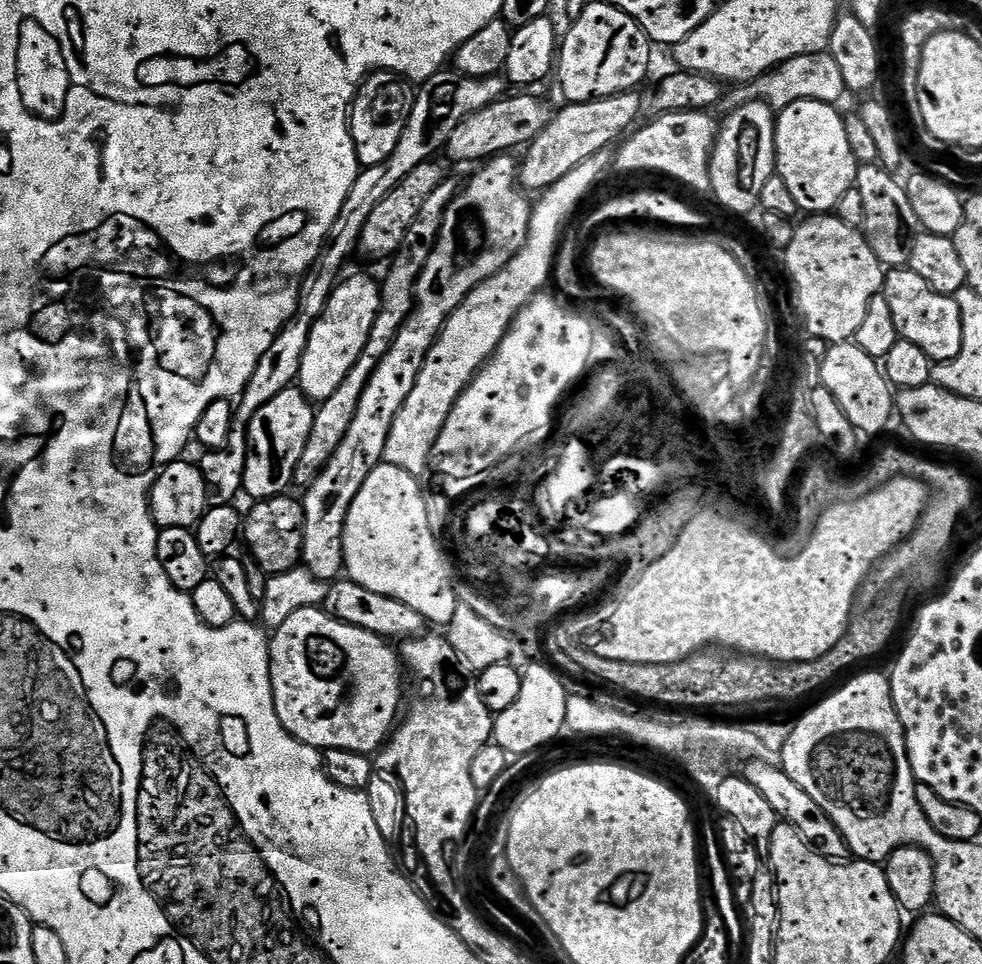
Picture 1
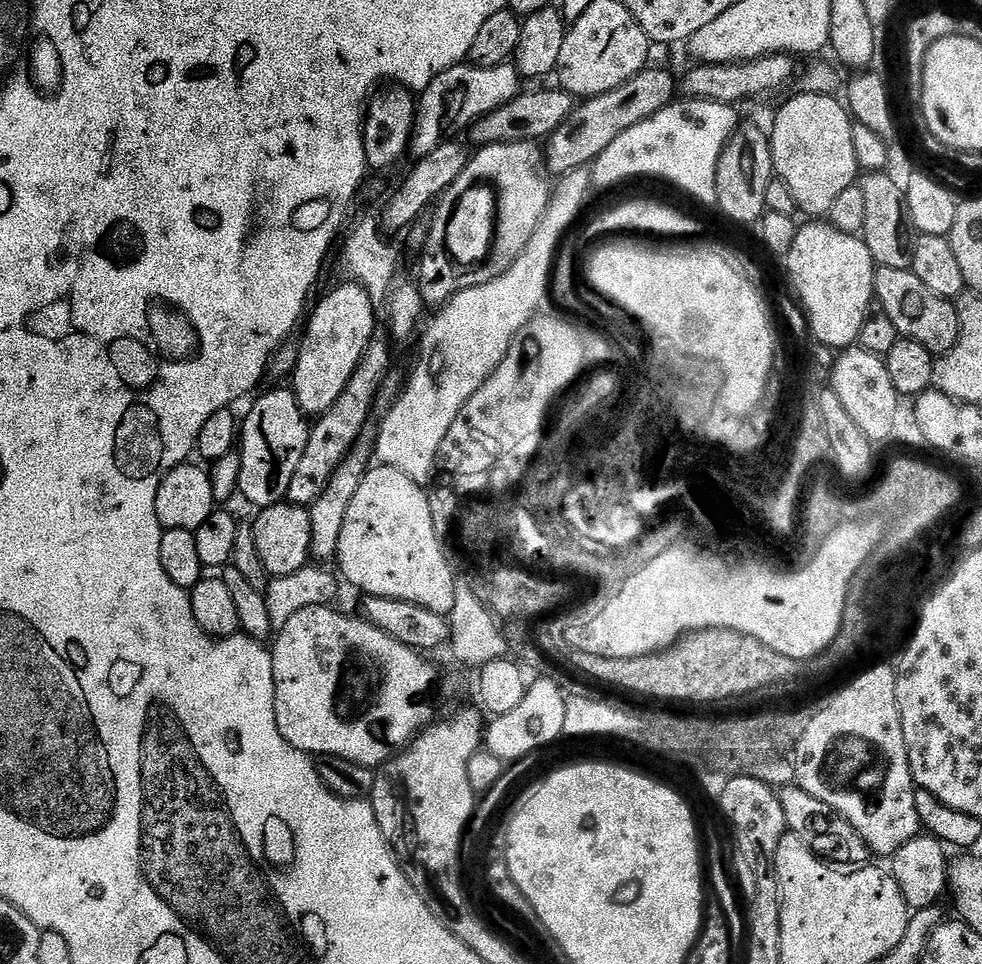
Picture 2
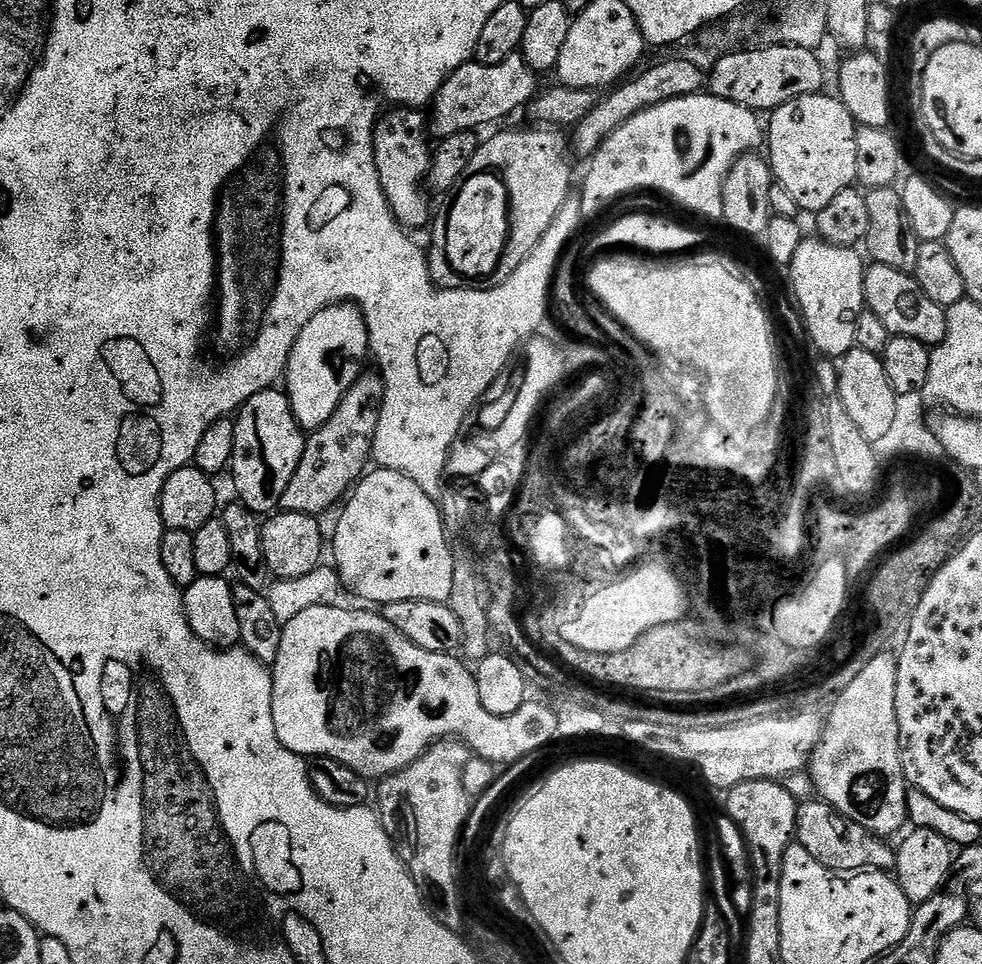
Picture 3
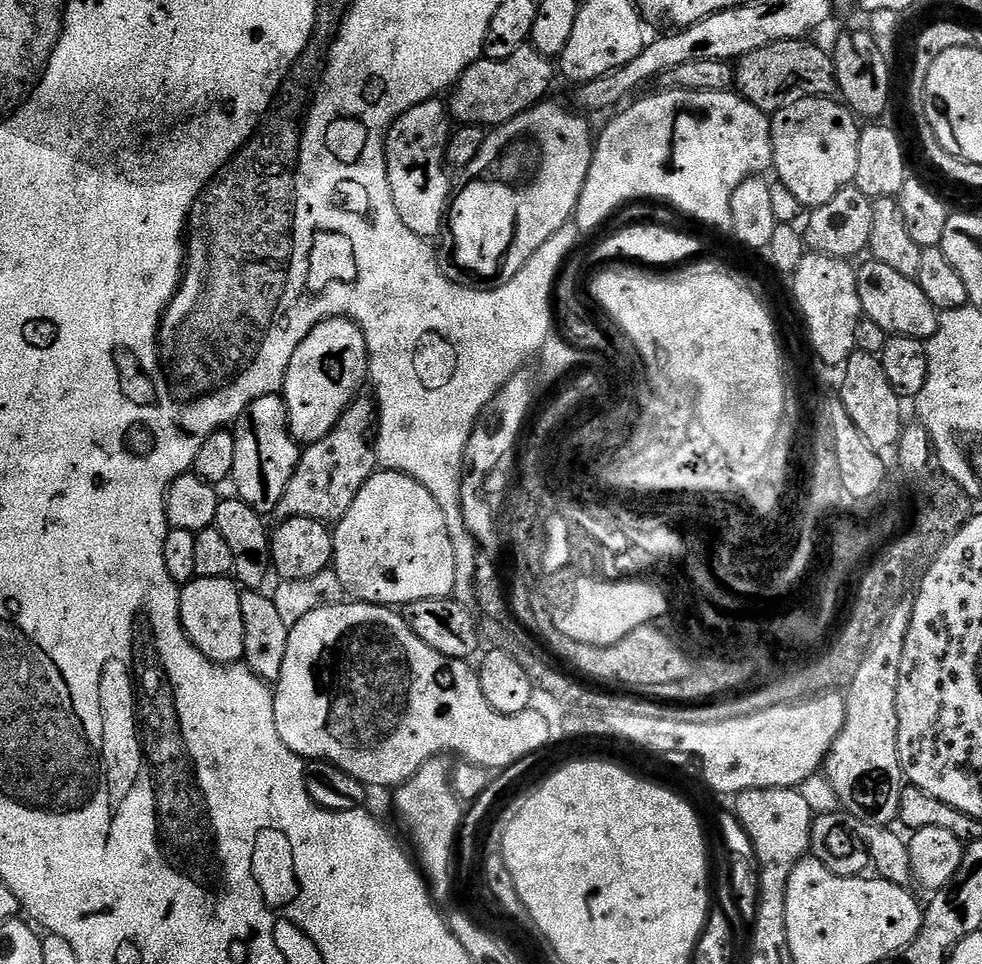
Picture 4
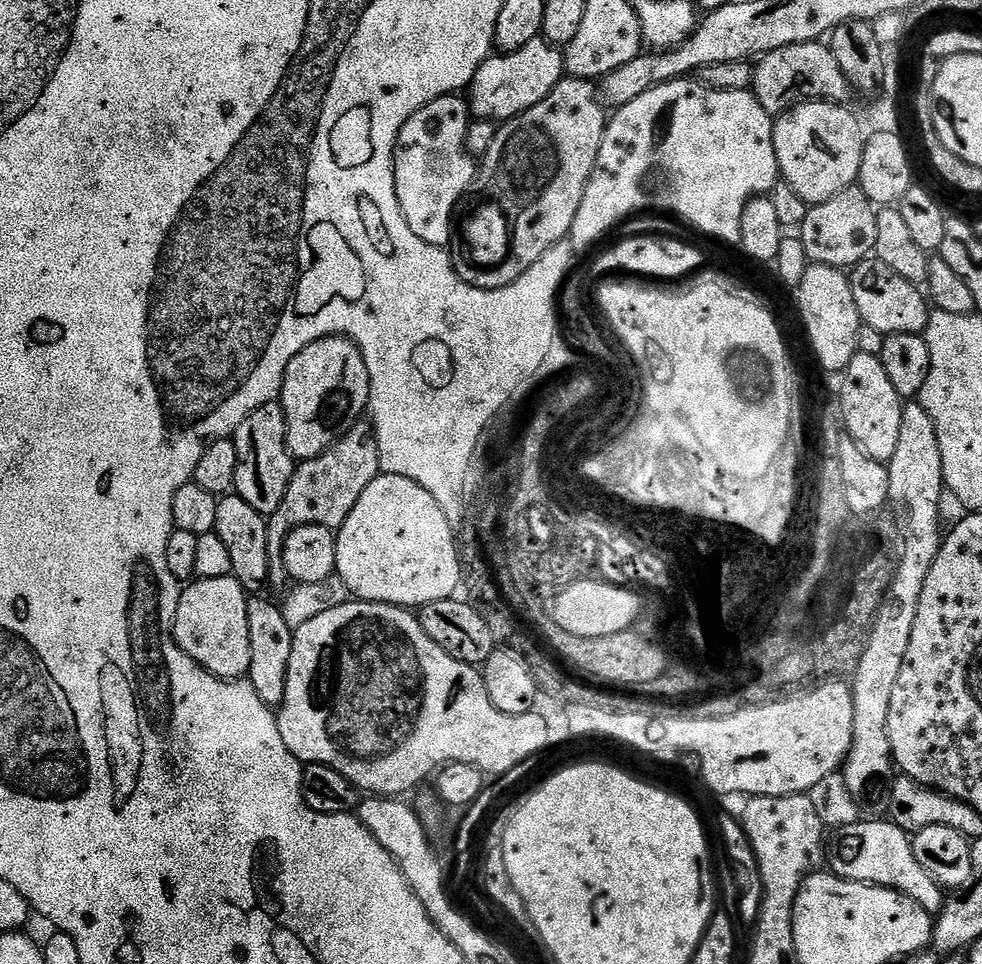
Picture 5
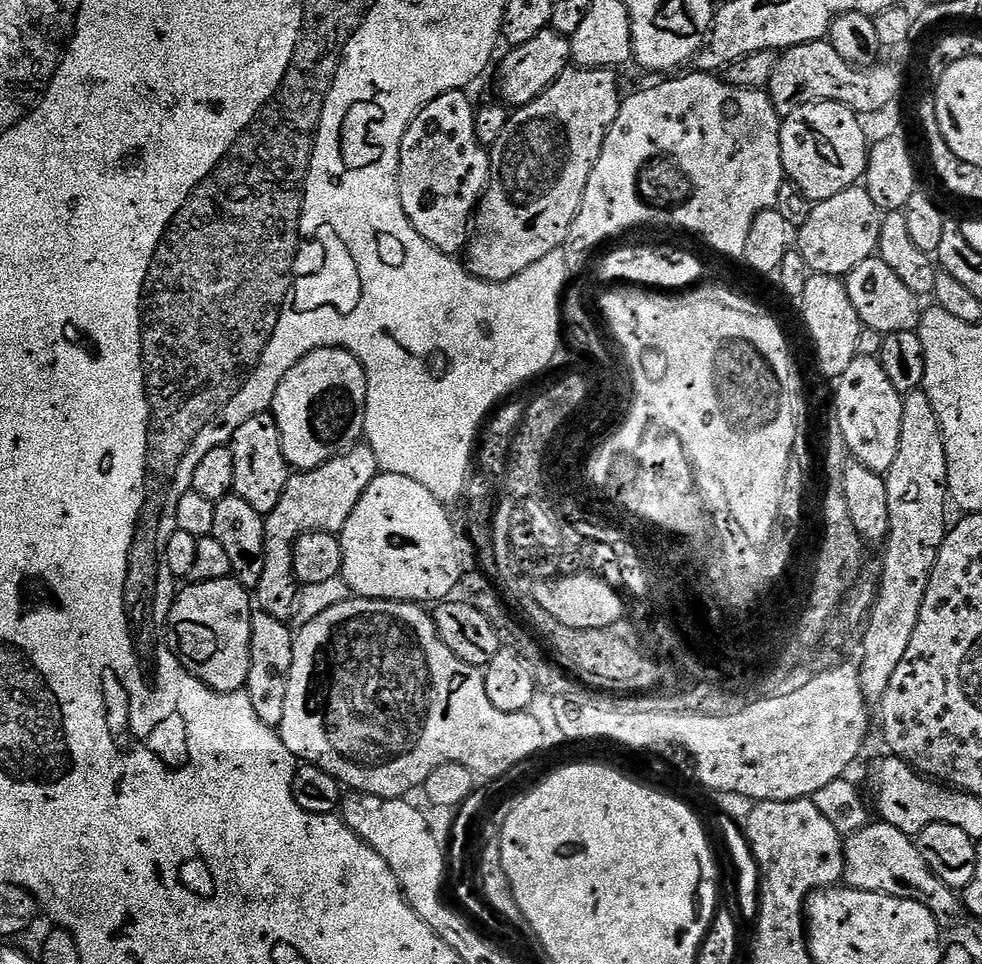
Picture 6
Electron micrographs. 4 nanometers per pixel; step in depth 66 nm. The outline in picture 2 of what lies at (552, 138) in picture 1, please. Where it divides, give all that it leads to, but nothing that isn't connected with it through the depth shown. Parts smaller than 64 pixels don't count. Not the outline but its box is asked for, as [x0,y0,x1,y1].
[543,66,677,178]

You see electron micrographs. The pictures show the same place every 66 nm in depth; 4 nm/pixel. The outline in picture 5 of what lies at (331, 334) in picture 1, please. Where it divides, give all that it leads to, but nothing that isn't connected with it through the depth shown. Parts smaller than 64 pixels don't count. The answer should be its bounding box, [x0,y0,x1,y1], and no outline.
[278,336,370,461]

